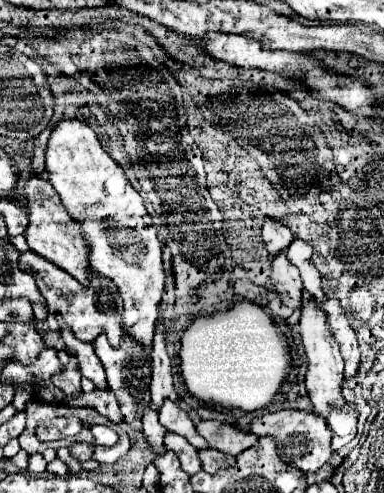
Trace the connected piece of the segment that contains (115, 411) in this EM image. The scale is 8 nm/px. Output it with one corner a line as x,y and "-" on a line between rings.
95,388
93,392
83,394
81,396
81,406
87,406
87,408
97,410
99,414
107,416
115,424
121,422
119,404
117,404
117,400
115,400
115,396
113,396
113,392
109,388

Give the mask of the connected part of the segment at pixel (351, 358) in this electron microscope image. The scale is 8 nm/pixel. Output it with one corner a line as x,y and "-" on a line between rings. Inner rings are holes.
337,298
325,300
323,308
329,316
331,332
337,340
341,356
345,360
345,380
353,380
357,376
357,368
359,368
359,344
357,344
355,330
351,328
351,324
347,320
347,312
343,310
343,306
339,304

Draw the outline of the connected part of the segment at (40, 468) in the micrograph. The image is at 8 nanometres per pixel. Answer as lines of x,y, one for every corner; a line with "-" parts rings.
31,454
29,456
29,466
27,466
27,472
31,474
39,474
39,472
45,472
45,466
47,466
47,462
45,462
45,458
41,456
41,454

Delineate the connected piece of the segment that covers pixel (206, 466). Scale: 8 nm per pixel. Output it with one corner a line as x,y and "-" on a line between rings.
213,448
199,450
199,458
203,462
203,470
205,472
211,472
211,474
215,474
221,468
221,464
223,464
223,454
221,452
215,452

